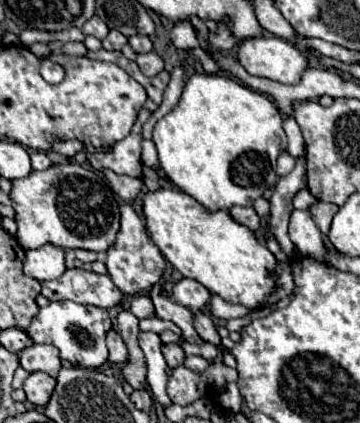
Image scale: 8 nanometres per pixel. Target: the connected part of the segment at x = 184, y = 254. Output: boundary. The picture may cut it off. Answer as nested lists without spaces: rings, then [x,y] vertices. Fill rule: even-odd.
[[[160,188],[156,192],[146,192],[142,198],[142,216],[150,240],[160,248],[162,256],[184,276],[198,280],[212,294],[218,294],[226,302],[244,304],[254,308],[262,304],[276,286],[276,258],[272,252],[254,238],[254,232],[232,220],[226,210],[206,212],[192,196],[180,192],[178,188]]]

